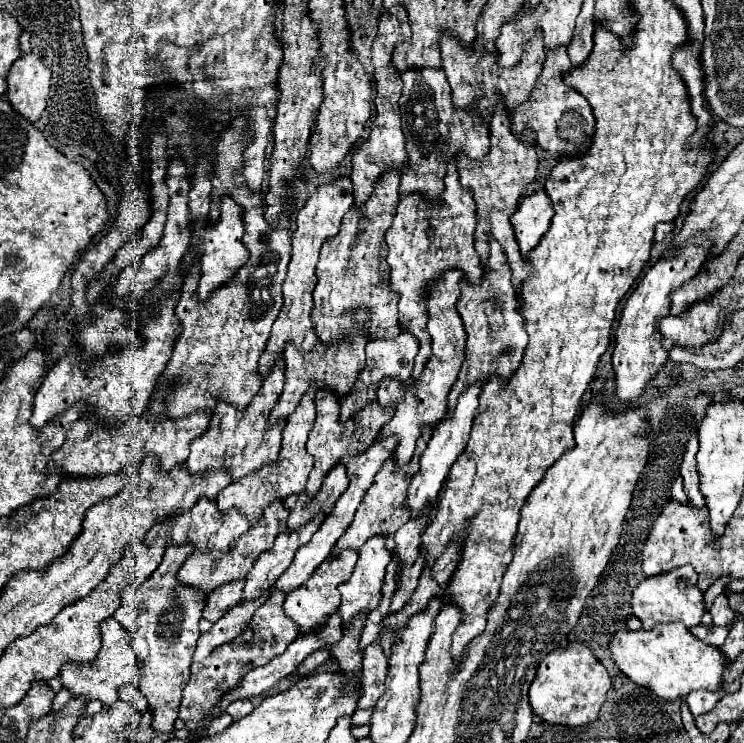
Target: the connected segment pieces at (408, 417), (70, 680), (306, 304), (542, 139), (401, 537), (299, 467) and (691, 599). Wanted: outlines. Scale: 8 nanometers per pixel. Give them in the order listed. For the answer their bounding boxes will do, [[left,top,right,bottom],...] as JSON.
[[377,268,465,464],[61,618,139,704],[259,176,353,376],[509,48,595,156],[391,512,431,612],[217,388,315,524],[631,568,703,630]]

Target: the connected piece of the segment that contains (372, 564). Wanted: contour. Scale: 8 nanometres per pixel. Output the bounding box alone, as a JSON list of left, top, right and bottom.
[339,536,391,626]

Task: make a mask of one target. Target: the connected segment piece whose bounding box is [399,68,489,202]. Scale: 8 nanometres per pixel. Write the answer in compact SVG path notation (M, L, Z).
M421 68L421 72L405 72L401 80L403 80L403 92L399 98L399 106L401 106L401 124L403 124L403 132L407 138L407 164L401 176L399 192L401 194L421 192L433 198L435 202L439 202L439 196L443 192L443 178L447 172L447 164L455 162L457 152L463 152L469 158L477 158L477 160L485 156L489 152L489 128L487 124L481 124L481 120L477 120L473 112L457 112L457 108L453 108L449 100L449 82L445 80L445 72L441 70L433 72L431 68Z

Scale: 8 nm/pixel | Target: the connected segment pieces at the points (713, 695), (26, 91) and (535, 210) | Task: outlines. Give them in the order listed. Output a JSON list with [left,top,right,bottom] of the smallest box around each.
[[685,688,723,716],[7,54,51,122],[511,188,553,254]]

